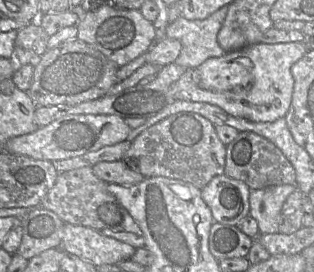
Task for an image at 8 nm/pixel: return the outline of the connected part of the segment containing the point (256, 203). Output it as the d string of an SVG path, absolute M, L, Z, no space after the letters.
M278 185L251 190L250 214L258 222L260 235L279 233L282 207L297 185Z

